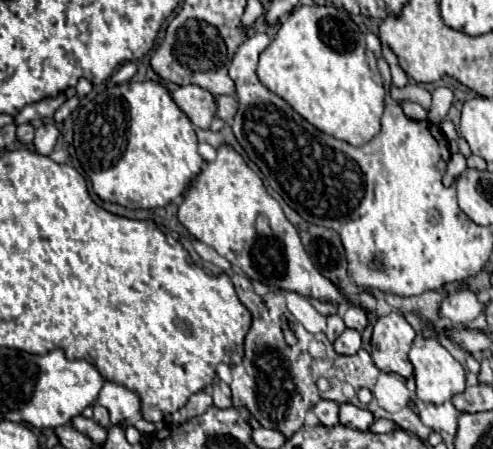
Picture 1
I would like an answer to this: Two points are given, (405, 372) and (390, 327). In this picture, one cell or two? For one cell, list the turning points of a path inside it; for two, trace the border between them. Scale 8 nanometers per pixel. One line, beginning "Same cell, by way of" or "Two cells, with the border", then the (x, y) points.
Same cell, by way of (397, 361)

